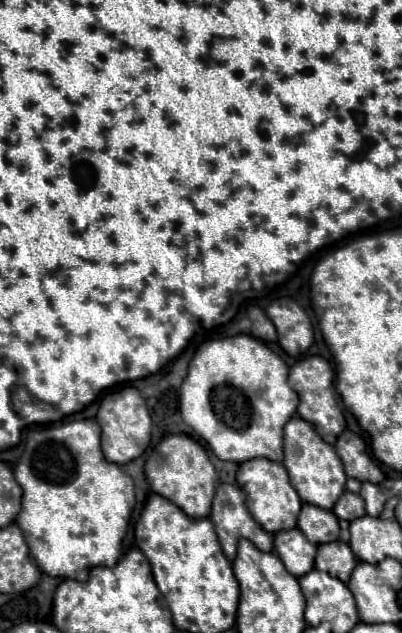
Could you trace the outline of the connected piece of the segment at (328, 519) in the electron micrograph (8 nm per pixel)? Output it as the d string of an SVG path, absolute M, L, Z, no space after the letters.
M307 503L303 505L297 527L315 545L331 543L331 541L339 539L339 521L333 515L333 511L327 511L327 509L315 507L315 505L307 505Z

